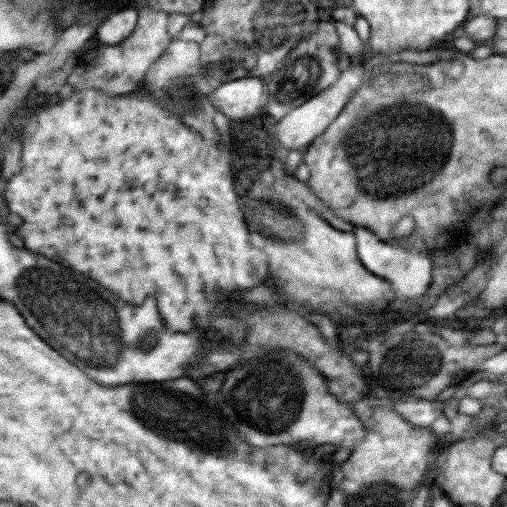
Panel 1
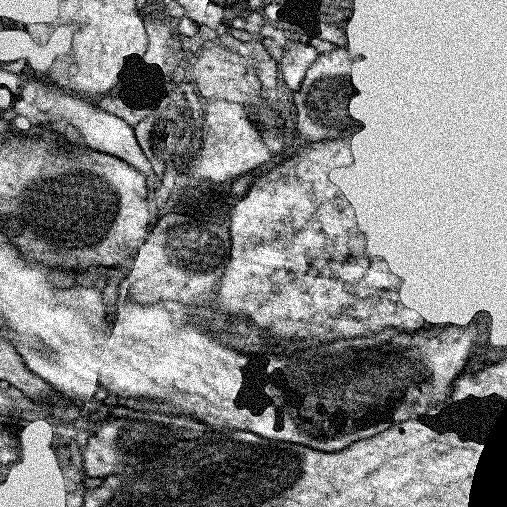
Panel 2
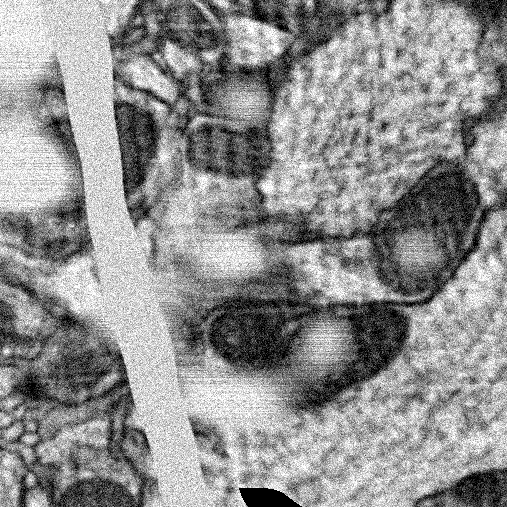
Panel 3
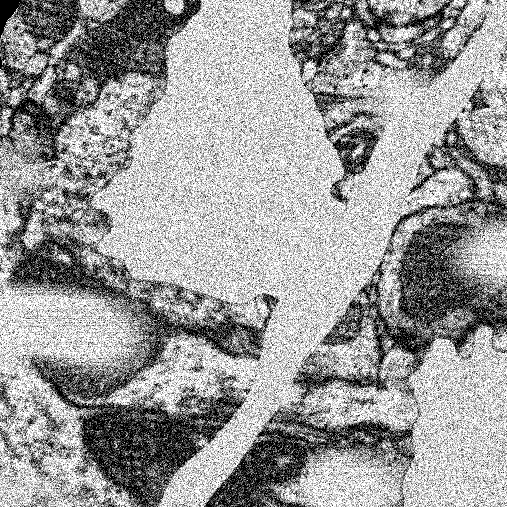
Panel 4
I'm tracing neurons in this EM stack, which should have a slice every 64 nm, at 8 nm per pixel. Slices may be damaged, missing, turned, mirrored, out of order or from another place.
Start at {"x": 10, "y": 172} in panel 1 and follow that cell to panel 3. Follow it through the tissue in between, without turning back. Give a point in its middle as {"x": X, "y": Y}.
{"x": 505, "y": 52}

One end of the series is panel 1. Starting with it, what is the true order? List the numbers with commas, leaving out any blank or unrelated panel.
1, 3, 4, 2

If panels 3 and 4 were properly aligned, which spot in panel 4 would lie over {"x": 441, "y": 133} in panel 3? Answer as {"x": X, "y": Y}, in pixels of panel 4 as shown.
{"x": 59, "y": 206}

